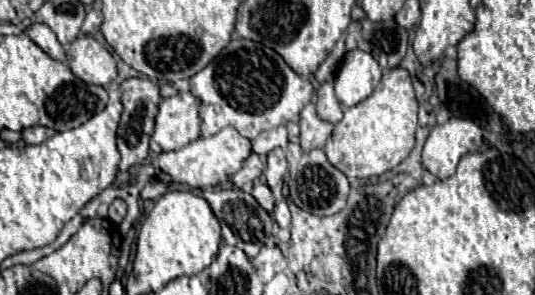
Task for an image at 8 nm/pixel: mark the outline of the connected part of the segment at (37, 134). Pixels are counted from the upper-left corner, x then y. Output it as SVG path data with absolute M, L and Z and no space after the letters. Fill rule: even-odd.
M38 125L38 127L24 129L24 131L22 131L22 137L24 137L24 141L26 141L26 143L34 145L34 143L44 143L44 141L46 141L46 139L50 139L54 133L56 133L56 131L48 129L48 127Z

